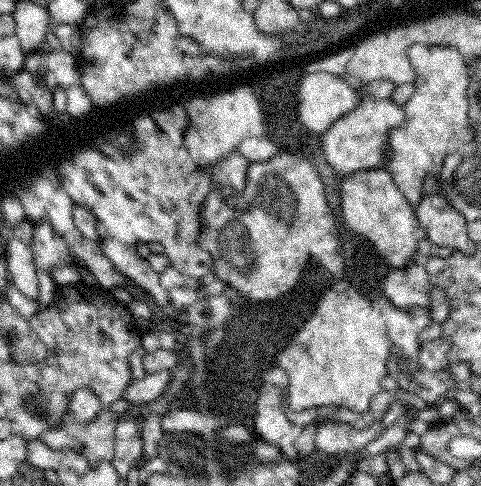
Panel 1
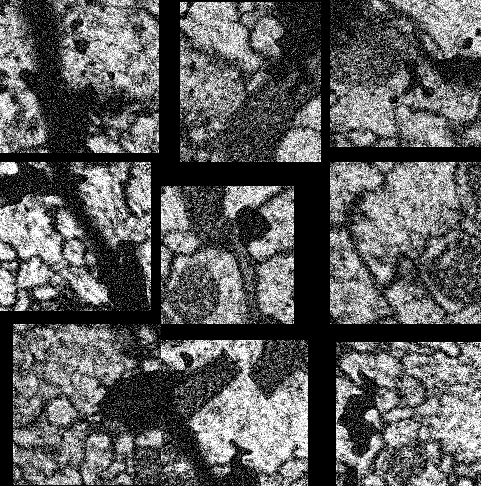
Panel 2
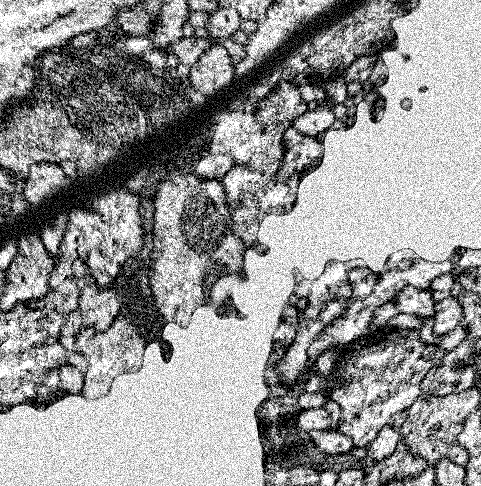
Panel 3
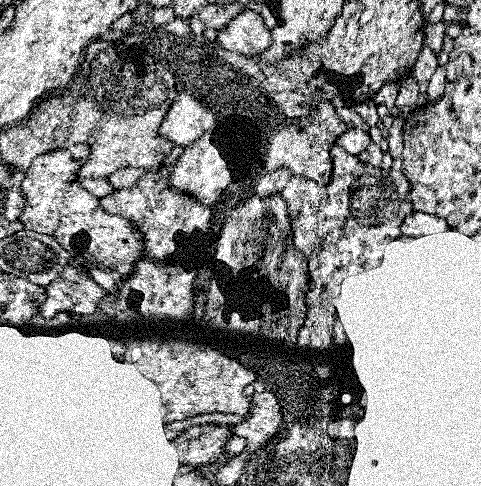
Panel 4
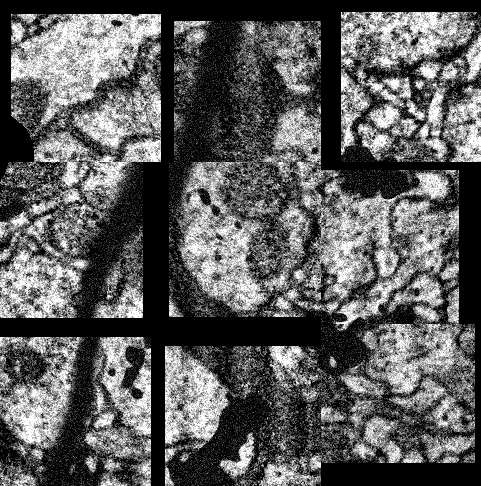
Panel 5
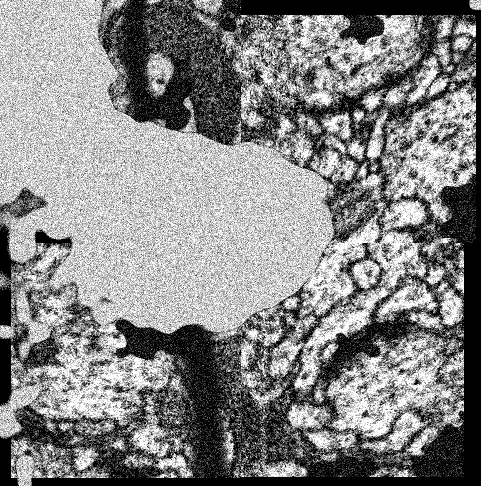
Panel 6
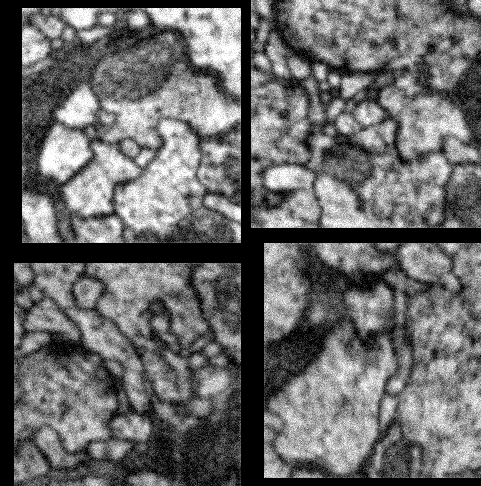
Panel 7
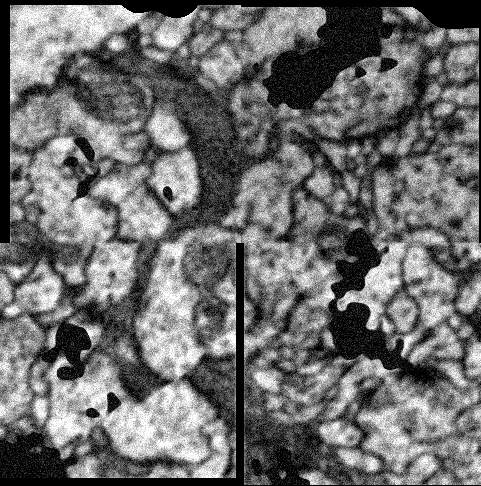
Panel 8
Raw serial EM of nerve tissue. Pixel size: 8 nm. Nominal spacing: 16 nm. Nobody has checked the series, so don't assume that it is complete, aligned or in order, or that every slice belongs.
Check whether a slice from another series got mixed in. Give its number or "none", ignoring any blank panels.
none

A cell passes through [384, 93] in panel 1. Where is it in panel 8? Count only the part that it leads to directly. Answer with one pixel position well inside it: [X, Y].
[106, 167]

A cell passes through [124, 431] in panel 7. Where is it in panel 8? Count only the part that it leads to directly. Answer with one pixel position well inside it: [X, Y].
[341, 433]

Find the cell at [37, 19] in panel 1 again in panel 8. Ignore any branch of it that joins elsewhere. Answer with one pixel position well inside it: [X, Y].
[459, 65]

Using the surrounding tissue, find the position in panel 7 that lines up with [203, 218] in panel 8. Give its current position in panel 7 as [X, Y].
[30, 184]

